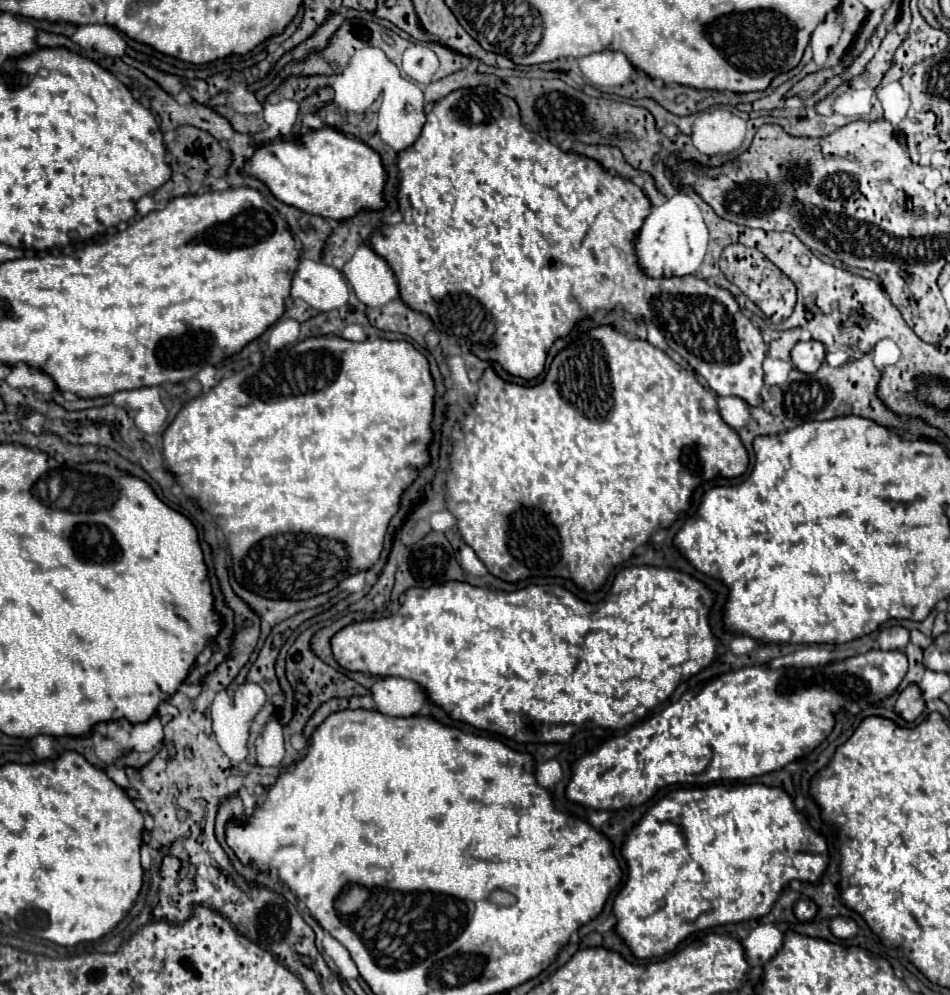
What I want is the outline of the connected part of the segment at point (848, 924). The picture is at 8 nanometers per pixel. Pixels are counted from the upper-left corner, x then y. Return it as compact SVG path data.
M835 917L831 921L831 933L837 939L849 939L857 933L857 923L853 919L847 919L847 917Z

